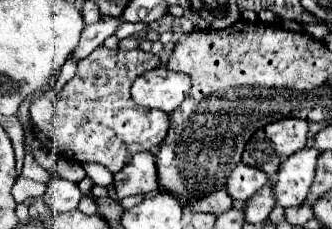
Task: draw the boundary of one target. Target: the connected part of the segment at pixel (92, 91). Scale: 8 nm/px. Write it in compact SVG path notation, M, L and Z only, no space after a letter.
M99 46L91 56L79 60L77 74L59 94L47 92L29 108L33 134L43 146L55 148L79 164L97 162L119 172L137 152L157 152L169 132L169 114L147 110L131 98L131 84L145 72L161 66L159 56L145 50L109 50Z

